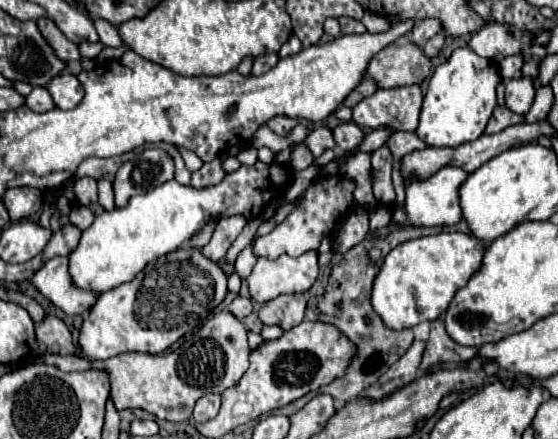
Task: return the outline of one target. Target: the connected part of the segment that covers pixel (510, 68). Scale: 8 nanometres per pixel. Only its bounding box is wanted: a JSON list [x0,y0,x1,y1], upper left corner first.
[500,54,524,82]

